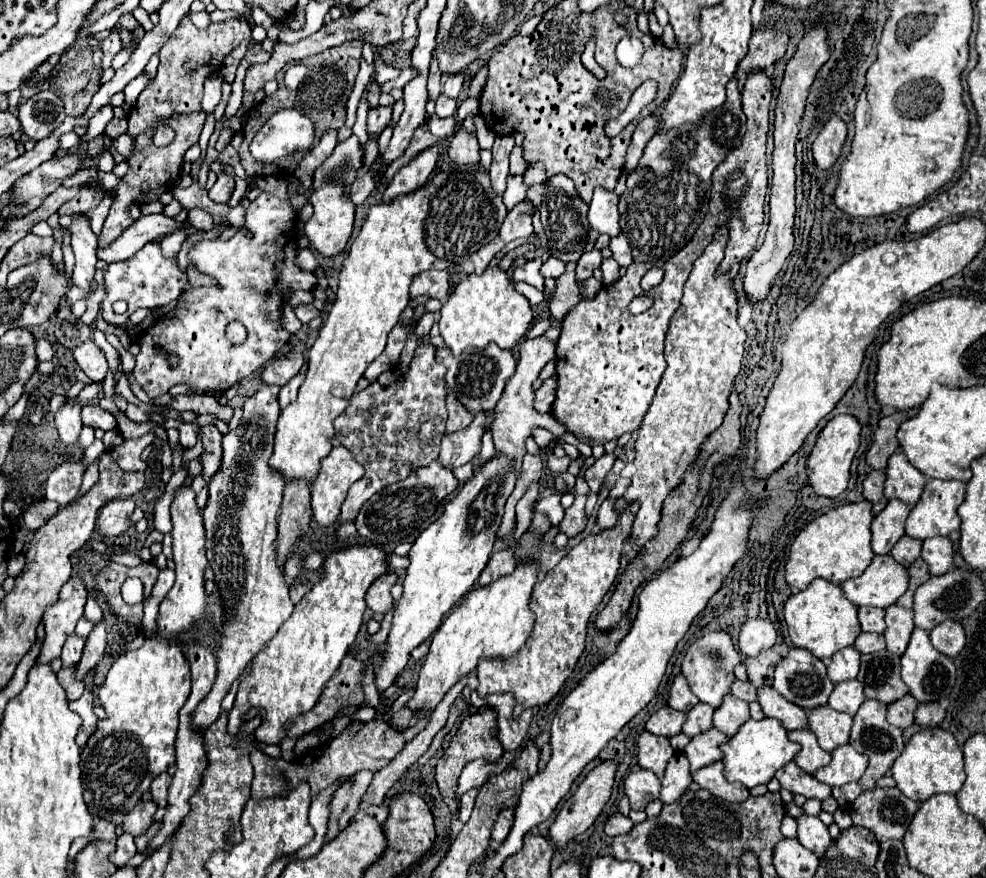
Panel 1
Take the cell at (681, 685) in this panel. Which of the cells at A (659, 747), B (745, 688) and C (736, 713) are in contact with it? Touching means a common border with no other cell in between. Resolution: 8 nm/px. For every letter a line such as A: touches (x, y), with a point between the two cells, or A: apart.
A: apart
B: apart
C: apart

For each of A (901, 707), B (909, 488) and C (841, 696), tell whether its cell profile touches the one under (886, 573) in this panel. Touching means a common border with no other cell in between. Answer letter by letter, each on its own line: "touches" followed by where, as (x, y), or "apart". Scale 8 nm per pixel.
A: apart
B: apart
C: apart

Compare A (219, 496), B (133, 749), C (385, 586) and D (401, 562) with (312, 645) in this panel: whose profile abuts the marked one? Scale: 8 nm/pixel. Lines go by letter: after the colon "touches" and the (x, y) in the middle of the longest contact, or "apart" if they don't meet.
A: touches (267, 642)
B: apart
C: touches (370, 586)
D: touches (386, 562)

